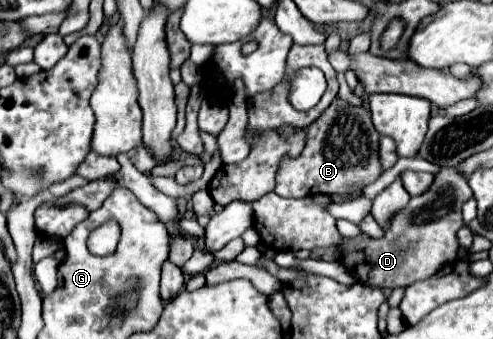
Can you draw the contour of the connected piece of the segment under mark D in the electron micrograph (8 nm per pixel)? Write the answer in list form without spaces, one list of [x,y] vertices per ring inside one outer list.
[[[439,166],[439,172],[435,174],[429,190],[425,190],[421,196],[411,198],[407,208],[397,212],[383,238],[373,240],[365,234],[353,240],[345,238],[337,258],[361,284],[399,288],[409,286],[417,280],[425,280],[445,264],[455,262],[457,230],[463,226],[461,206],[469,198],[473,198],[473,190],[469,190],[465,174],[461,174],[453,166]]]

